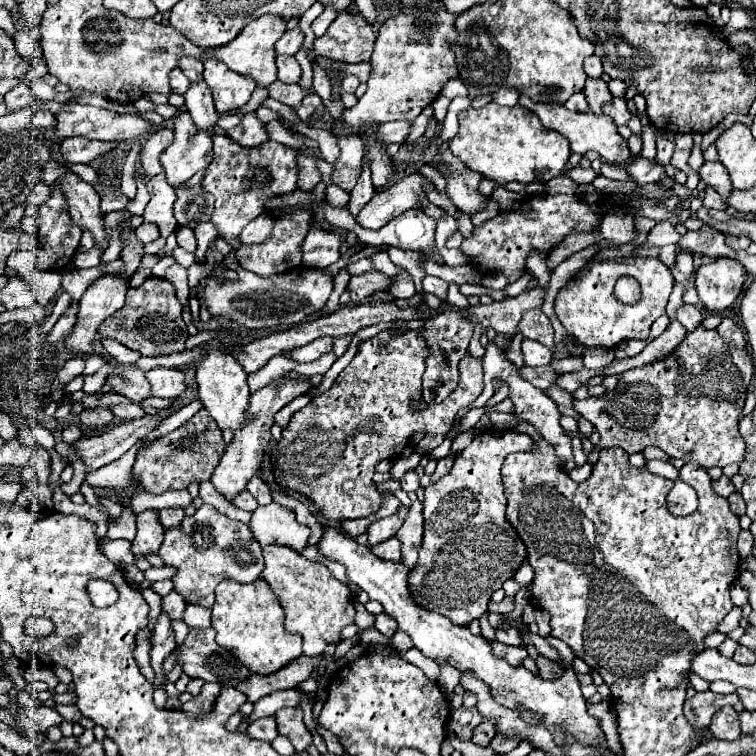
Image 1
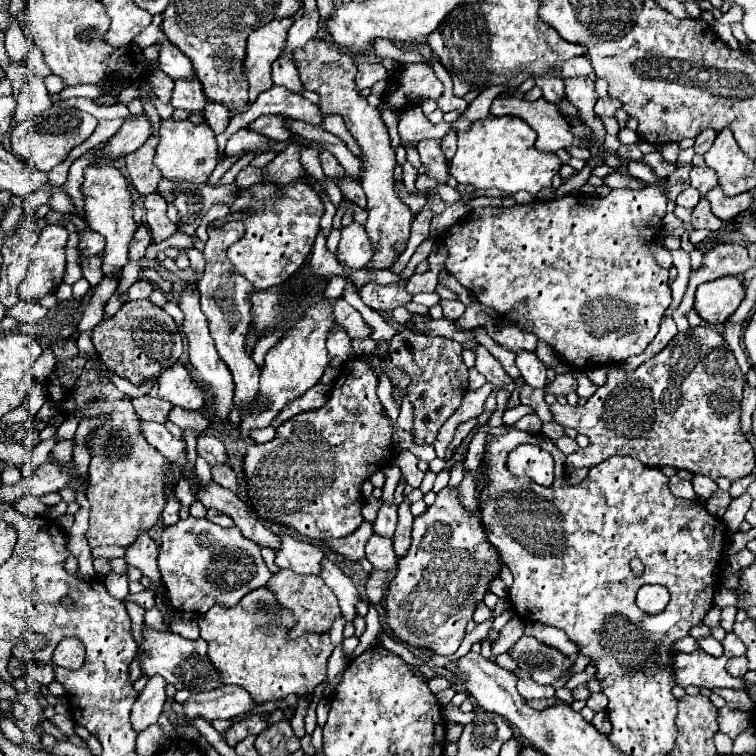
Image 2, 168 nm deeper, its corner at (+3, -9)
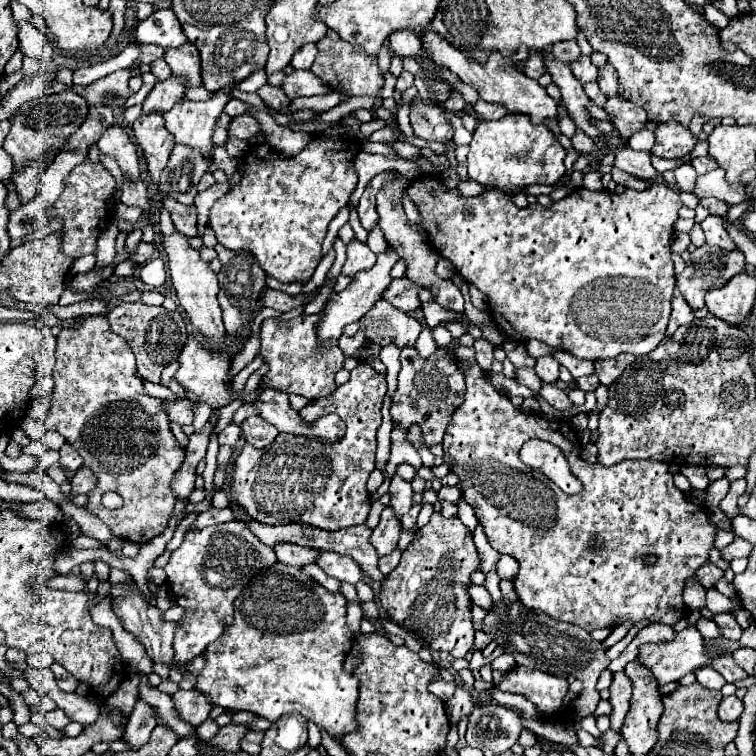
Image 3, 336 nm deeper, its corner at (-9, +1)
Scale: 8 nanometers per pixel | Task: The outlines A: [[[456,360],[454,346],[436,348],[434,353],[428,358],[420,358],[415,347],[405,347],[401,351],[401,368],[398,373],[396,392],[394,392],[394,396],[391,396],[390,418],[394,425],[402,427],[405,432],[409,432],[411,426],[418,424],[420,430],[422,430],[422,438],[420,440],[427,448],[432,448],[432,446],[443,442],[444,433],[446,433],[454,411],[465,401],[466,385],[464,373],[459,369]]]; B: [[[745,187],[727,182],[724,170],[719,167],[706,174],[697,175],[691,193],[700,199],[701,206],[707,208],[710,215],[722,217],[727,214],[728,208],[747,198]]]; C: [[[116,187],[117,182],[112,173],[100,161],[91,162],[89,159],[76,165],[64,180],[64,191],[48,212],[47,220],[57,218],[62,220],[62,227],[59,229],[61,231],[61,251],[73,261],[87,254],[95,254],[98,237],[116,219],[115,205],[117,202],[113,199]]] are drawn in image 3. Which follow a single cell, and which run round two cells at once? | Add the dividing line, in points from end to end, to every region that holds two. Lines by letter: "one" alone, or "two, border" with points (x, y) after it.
A: one
B: two, border (700, 199), (706, 196), (713, 196), (725, 201), (730, 206)
C: one

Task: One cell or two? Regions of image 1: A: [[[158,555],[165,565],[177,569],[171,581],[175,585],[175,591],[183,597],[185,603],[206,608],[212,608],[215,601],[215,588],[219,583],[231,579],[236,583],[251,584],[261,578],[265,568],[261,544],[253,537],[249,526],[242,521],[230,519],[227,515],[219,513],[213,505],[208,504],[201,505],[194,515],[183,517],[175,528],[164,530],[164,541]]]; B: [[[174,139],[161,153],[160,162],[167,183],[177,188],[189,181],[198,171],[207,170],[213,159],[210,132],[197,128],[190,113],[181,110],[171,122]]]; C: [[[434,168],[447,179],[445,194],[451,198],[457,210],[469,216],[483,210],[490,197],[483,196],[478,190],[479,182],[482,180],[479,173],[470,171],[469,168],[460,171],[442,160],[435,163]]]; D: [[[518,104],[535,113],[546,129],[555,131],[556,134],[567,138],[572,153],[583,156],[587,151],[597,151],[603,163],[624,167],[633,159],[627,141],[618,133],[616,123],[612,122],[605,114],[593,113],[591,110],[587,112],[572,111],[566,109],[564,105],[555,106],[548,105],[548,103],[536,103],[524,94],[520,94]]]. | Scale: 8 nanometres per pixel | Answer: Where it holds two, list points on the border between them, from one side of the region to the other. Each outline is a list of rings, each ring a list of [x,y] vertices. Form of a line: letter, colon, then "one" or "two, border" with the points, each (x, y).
A: one
B: one
C: one
D: one

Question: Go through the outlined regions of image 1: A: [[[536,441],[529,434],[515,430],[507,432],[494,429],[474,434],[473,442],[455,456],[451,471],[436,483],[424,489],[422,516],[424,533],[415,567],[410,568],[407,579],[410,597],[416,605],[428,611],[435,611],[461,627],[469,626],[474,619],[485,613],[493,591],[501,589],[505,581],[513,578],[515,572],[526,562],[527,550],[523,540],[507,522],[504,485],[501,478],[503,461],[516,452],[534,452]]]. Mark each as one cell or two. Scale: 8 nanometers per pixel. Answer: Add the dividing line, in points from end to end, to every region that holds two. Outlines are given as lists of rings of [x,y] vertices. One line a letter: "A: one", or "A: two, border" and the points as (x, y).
A: one

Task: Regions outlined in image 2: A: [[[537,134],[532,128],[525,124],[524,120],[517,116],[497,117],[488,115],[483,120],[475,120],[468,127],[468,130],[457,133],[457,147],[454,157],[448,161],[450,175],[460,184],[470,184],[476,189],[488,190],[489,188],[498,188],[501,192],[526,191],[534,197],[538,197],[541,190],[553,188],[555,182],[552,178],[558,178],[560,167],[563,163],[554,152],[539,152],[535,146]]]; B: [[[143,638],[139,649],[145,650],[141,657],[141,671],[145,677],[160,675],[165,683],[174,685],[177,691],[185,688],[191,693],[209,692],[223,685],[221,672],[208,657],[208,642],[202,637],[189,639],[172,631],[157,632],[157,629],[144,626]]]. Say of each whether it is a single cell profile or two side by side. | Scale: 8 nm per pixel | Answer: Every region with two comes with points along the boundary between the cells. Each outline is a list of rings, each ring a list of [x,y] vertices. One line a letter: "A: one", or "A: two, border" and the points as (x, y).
A: one
B: one

